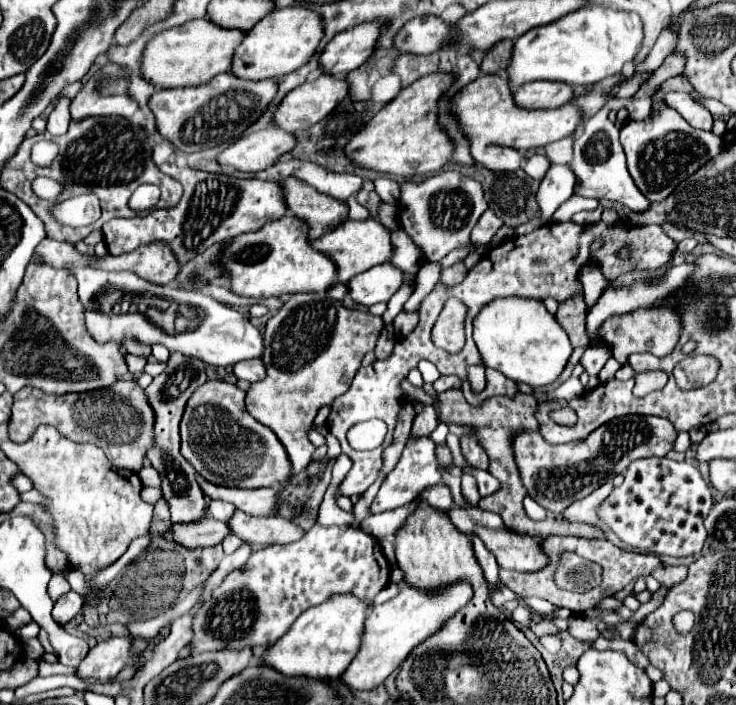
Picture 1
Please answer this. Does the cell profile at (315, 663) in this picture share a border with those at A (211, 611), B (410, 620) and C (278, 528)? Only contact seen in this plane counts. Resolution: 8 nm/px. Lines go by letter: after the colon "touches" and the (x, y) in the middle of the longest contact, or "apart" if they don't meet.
A: touches (319, 604)
B: touches (359, 644)
C: apart

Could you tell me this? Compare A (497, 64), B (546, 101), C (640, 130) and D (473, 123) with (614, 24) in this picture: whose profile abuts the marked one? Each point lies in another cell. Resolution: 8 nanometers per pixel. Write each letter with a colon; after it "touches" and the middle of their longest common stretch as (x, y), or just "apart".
A: touches (507, 62)
B: touches (544, 80)
C: apart
D: touches (507, 82)

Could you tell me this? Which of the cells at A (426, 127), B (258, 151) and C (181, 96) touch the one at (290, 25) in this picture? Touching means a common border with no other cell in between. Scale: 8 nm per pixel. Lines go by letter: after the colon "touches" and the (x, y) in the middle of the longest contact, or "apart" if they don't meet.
A: apart
B: apart
C: touches (250, 79)

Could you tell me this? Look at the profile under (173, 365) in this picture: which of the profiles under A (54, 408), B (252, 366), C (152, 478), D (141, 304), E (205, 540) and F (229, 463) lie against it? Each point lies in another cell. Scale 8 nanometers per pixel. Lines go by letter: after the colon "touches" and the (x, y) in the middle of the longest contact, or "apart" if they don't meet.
A: touches (153, 424)
B: apart
C: touches (156, 470)
D: touches (189, 356)
E: touches (189, 522)
F: touches (179, 429)

